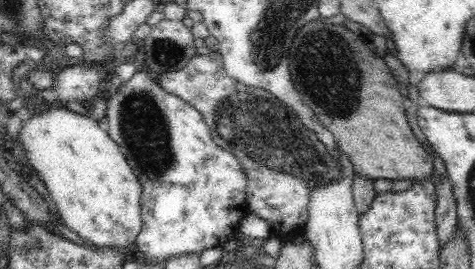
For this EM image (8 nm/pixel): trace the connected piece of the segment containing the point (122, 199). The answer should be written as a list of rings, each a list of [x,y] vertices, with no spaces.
[[[47,106],[45,111],[22,124],[20,141],[31,167],[35,168],[38,178],[55,202],[64,226],[96,247],[117,246],[129,249],[135,245],[137,235],[144,228],[140,213],[143,189],[135,171],[125,159],[124,152],[121,152],[119,145],[108,135],[103,125],[66,107]]]

